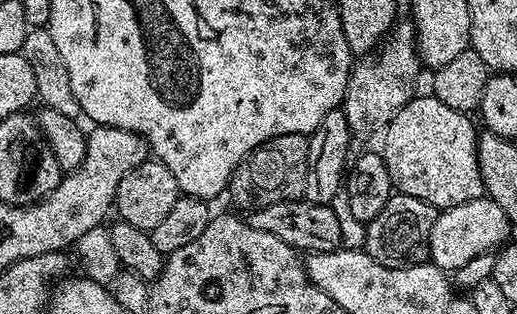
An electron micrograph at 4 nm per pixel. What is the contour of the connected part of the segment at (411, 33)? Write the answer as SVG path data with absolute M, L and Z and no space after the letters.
M398 20L379 48L364 54L349 73L343 108L350 130L354 134L384 130L389 120L414 96L413 84L417 81L417 72L422 72L422 69L419 34L414 22Z

